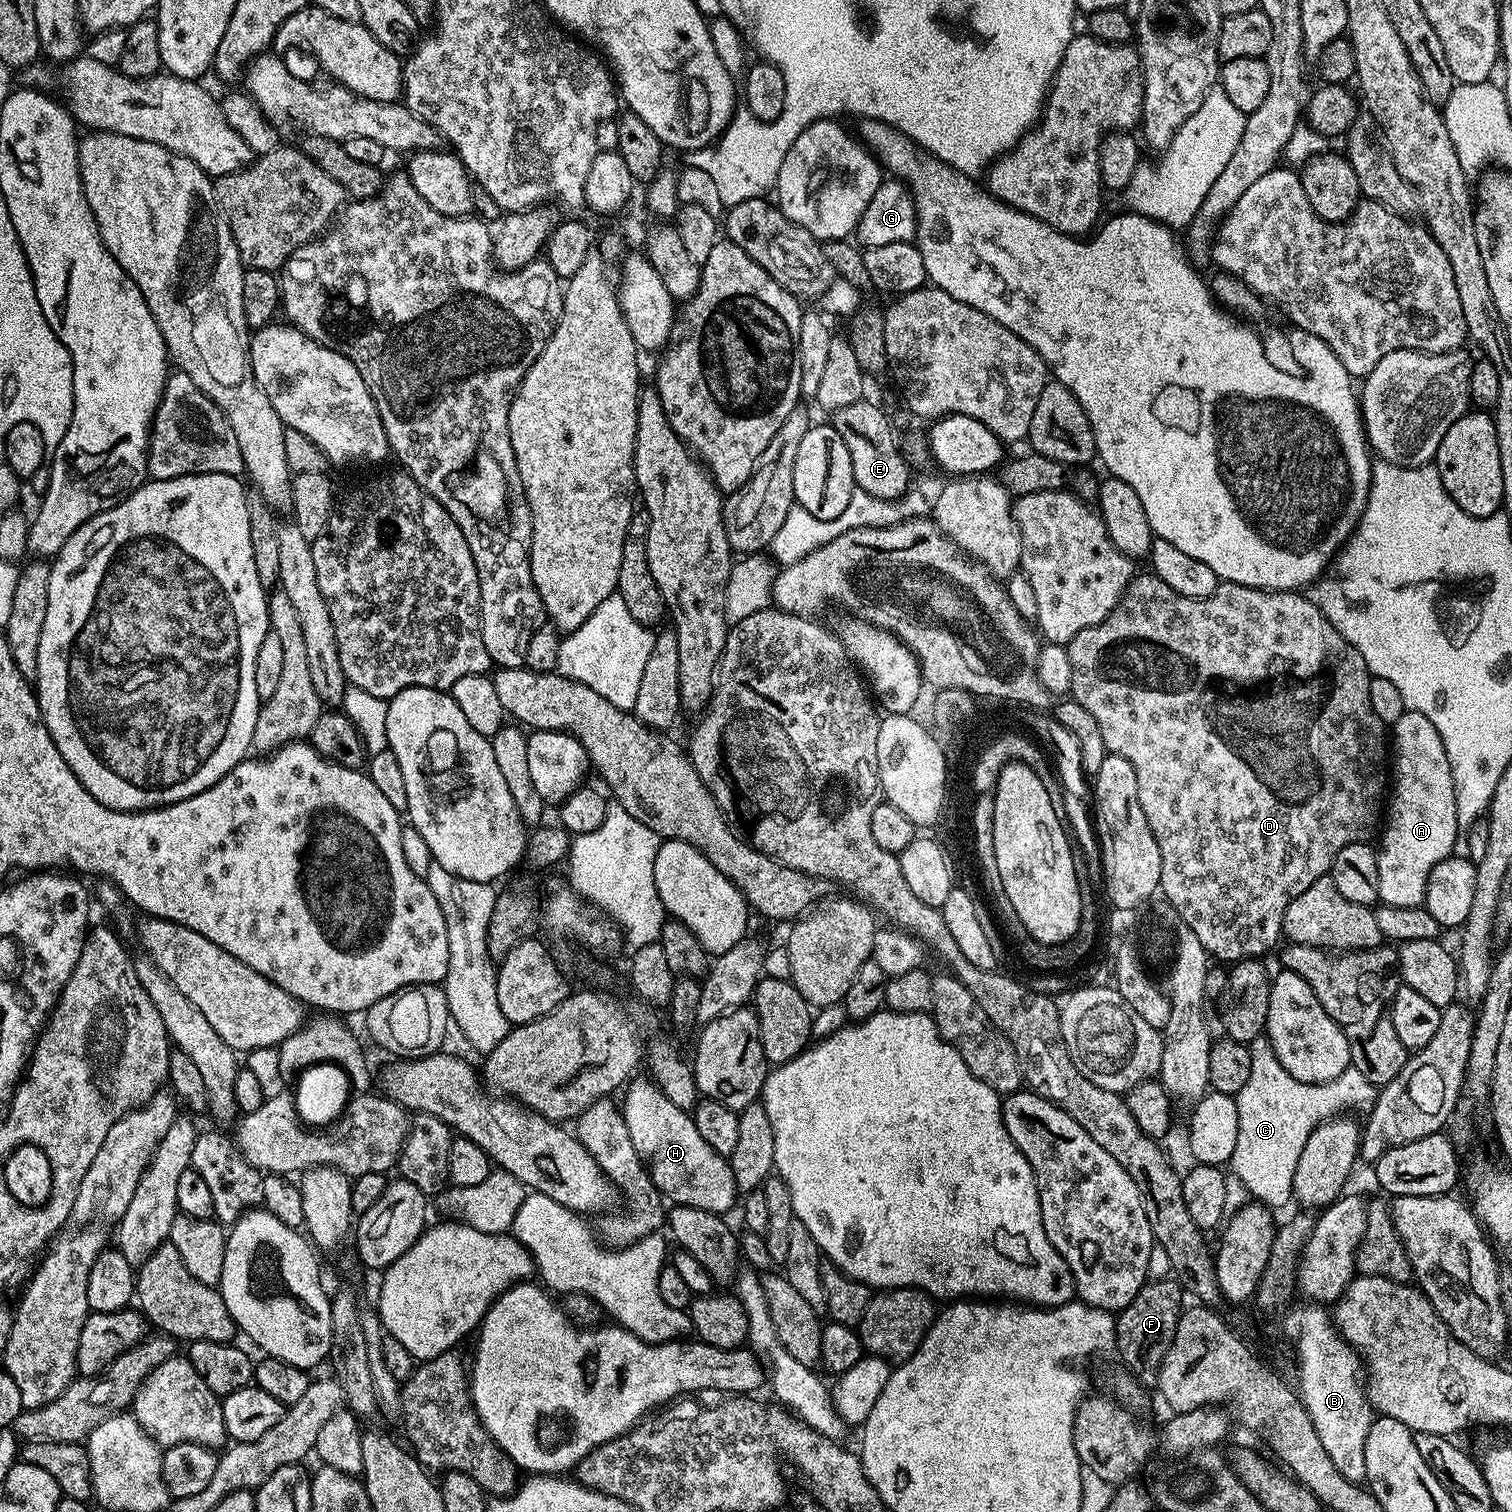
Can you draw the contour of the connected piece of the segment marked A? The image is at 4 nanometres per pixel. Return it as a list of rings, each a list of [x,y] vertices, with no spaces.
[[[1406,710],[1402,718],[1391,725],[1390,756],[1394,761],[1394,779],[1390,784],[1386,819],[1379,833],[1380,844],[1376,848],[1379,903],[1419,908],[1424,902],[1430,870],[1453,855],[1455,848],[1452,847],[1461,831],[1454,810],[1454,778],[1450,774],[1446,746],[1442,746],[1434,722],[1420,712]]]

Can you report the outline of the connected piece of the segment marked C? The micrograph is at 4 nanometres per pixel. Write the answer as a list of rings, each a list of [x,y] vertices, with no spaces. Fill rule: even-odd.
[[[1267,1035],[1259,1036],[1249,1044],[1250,1075],[1249,1081],[1242,1086],[1242,1090],[1235,1096],[1238,1110],[1238,1134],[1236,1146],[1229,1160],[1231,1175],[1251,1192],[1255,1201],[1267,1205],[1273,1210],[1279,1210],[1293,1201],[1294,1171],[1298,1166],[1299,1155],[1306,1146],[1306,1141],[1322,1120],[1332,1119],[1334,1116],[1352,1111],[1367,1114],[1376,1101],[1377,1089],[1357,1068],[1348,1067],[1338,1078],[1326,1083],[1302,1083],[1292,1075],[1287,1074],[1285,1067],[1278,1062],[1274,1054],[1272,1041]]]

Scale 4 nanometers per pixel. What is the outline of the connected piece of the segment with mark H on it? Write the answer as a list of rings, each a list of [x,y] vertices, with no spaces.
[[[635,1084],[627,1089],[628,1097],[622,1103],[626,1130],[660,1195],[673,1205],[728,1214],[738,1204],[738,1189],[731,1163],[710,1150],[707,1142],[702,1142],[702,1134],[698,1134],[698,1126],[694,1126],[691,1115],[674,1106],[656,1084]]]

